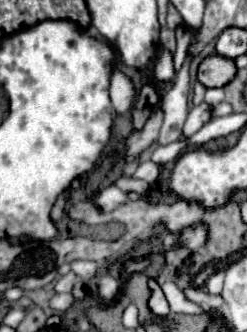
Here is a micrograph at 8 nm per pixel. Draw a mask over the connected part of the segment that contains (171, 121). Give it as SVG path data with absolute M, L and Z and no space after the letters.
M186 58L184 68L178 72L174 88L162 98L164 124L158 136L158 144L170 144L182 138L182 124L188 116L188 64L190 58Z

